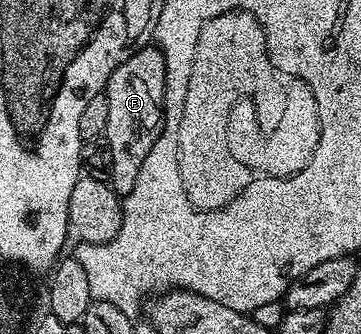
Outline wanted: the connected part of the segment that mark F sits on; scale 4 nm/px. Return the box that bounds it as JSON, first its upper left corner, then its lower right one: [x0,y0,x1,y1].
[102,46,166,198]

